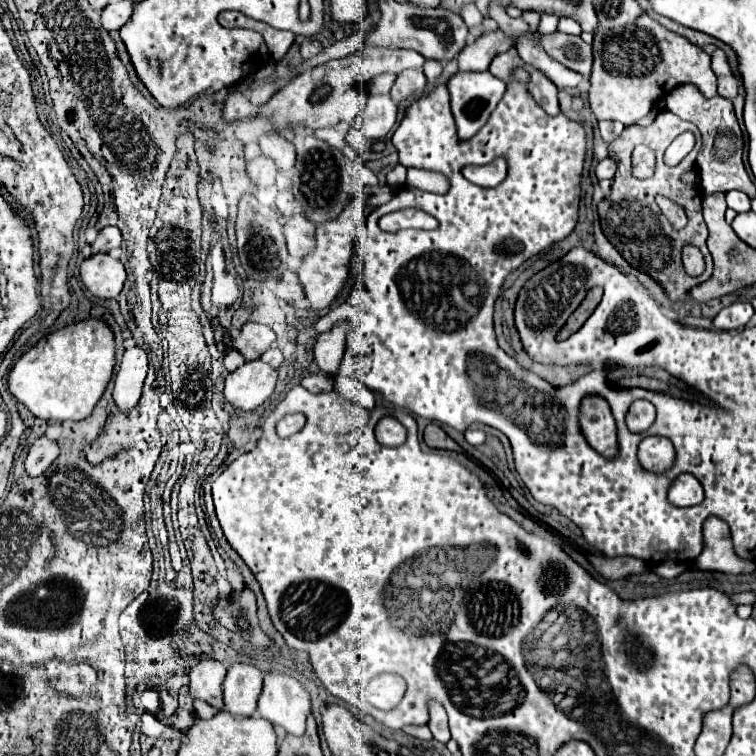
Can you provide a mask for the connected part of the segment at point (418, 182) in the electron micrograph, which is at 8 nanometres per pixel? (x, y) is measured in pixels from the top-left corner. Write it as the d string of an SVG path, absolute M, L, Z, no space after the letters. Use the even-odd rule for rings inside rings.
M413 167L407 171L405 185L417 187L429 193L447 193L449 191L449 179L445 175L427 171L427 169L413 169Z

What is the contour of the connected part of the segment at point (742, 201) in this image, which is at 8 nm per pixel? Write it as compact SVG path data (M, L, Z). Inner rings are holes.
M731 191L725 195L725 201L727 201L727 207L731 207L733 211L737 213L743 213L743 211L749 211L751 209L751 203L749 203L749 197L741 191Z

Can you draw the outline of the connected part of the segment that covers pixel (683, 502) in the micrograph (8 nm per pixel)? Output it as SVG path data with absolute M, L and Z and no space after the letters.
M681 473L669 489L669 501L677 507L689 507L703 501L703 487L691 473Z

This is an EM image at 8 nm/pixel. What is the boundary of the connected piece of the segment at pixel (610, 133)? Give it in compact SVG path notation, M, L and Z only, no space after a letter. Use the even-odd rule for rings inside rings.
M599 121L599 131L605 143L611 143L617 135L621 135L621 131L625 129L623 123L619 121Z

